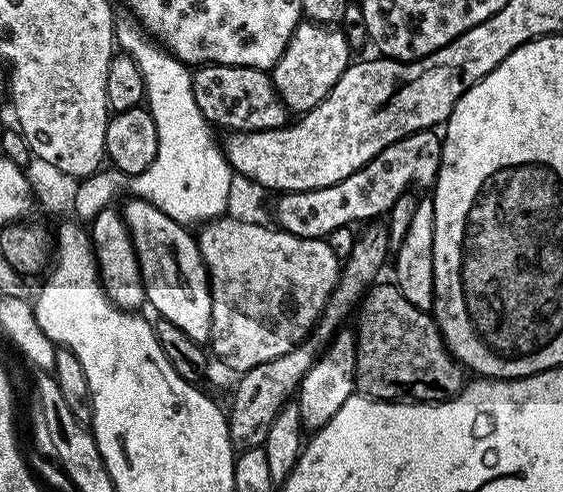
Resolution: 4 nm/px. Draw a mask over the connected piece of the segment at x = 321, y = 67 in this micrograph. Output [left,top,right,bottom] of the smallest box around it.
[272,20,351,112]

